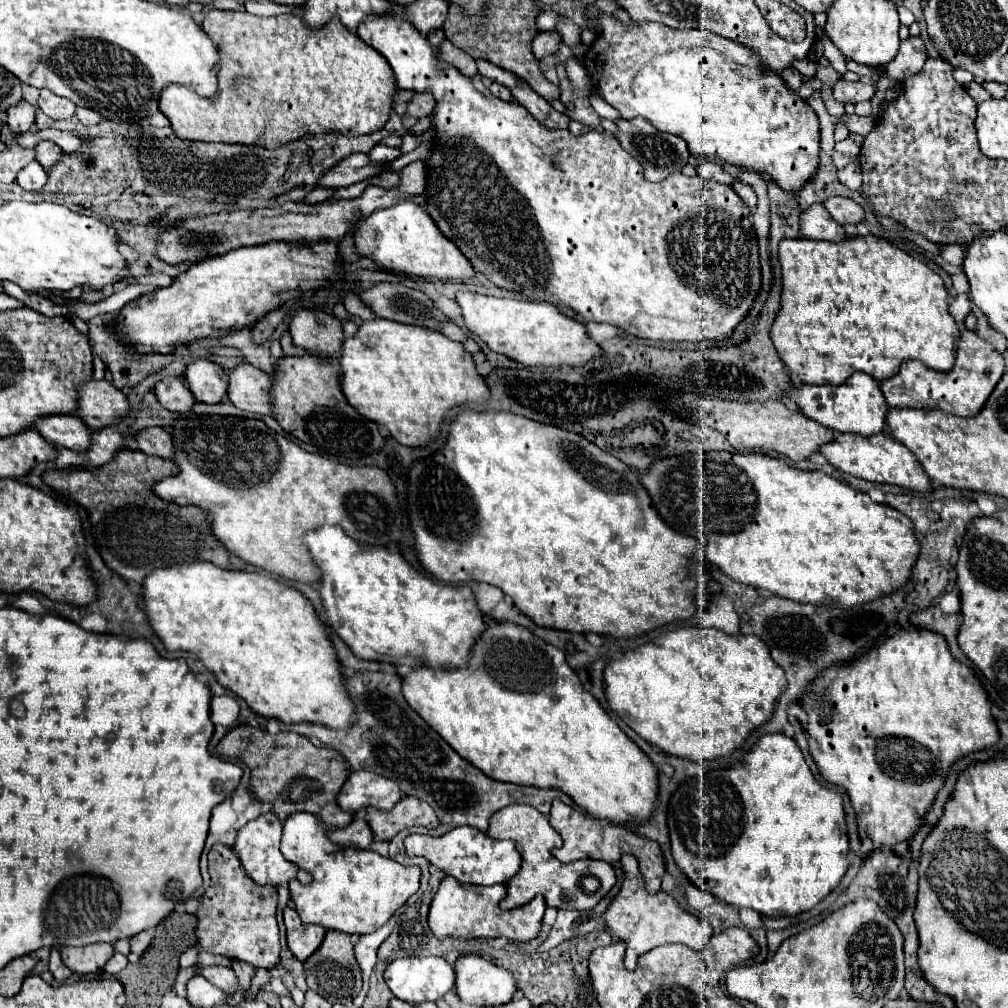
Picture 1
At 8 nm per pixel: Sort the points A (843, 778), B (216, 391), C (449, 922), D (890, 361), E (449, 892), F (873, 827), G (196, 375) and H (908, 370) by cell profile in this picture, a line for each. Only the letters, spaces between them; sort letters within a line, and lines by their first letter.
A F
B G
C E
D
H

